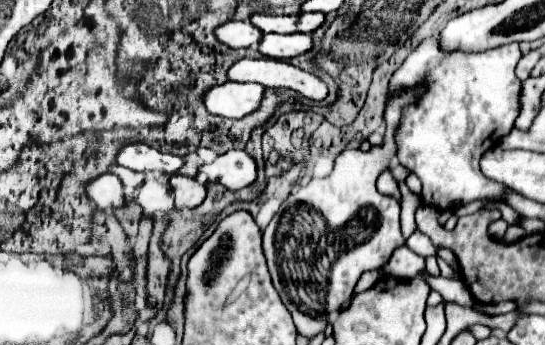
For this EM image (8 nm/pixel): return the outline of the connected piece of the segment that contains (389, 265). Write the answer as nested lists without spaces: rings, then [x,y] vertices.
[[[406,244],[396,248],[394,254],[390,256],[390,260],[384,264],[382,272],[396,276],[396,278],[412,278],[414,274],[418,274],[424,268],[424,258],[414,254]]]

